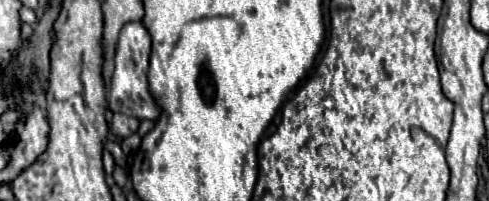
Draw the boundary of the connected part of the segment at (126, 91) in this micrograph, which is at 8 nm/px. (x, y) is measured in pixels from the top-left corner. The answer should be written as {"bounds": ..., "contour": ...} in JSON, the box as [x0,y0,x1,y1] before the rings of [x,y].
{"bounds":[108,22,160,120],"contour":[[[128,22],[118,38],[118,48],[116,48],[116,70],[112,76],[110,92],[108,92],[108,108],[112,112],[122,112],[128,116],[134,116],[138,120],[156,120],[160,116],[160,106],[150,94],[148,88],[148,58],[150,58],[150,34],[142,22]]]}

